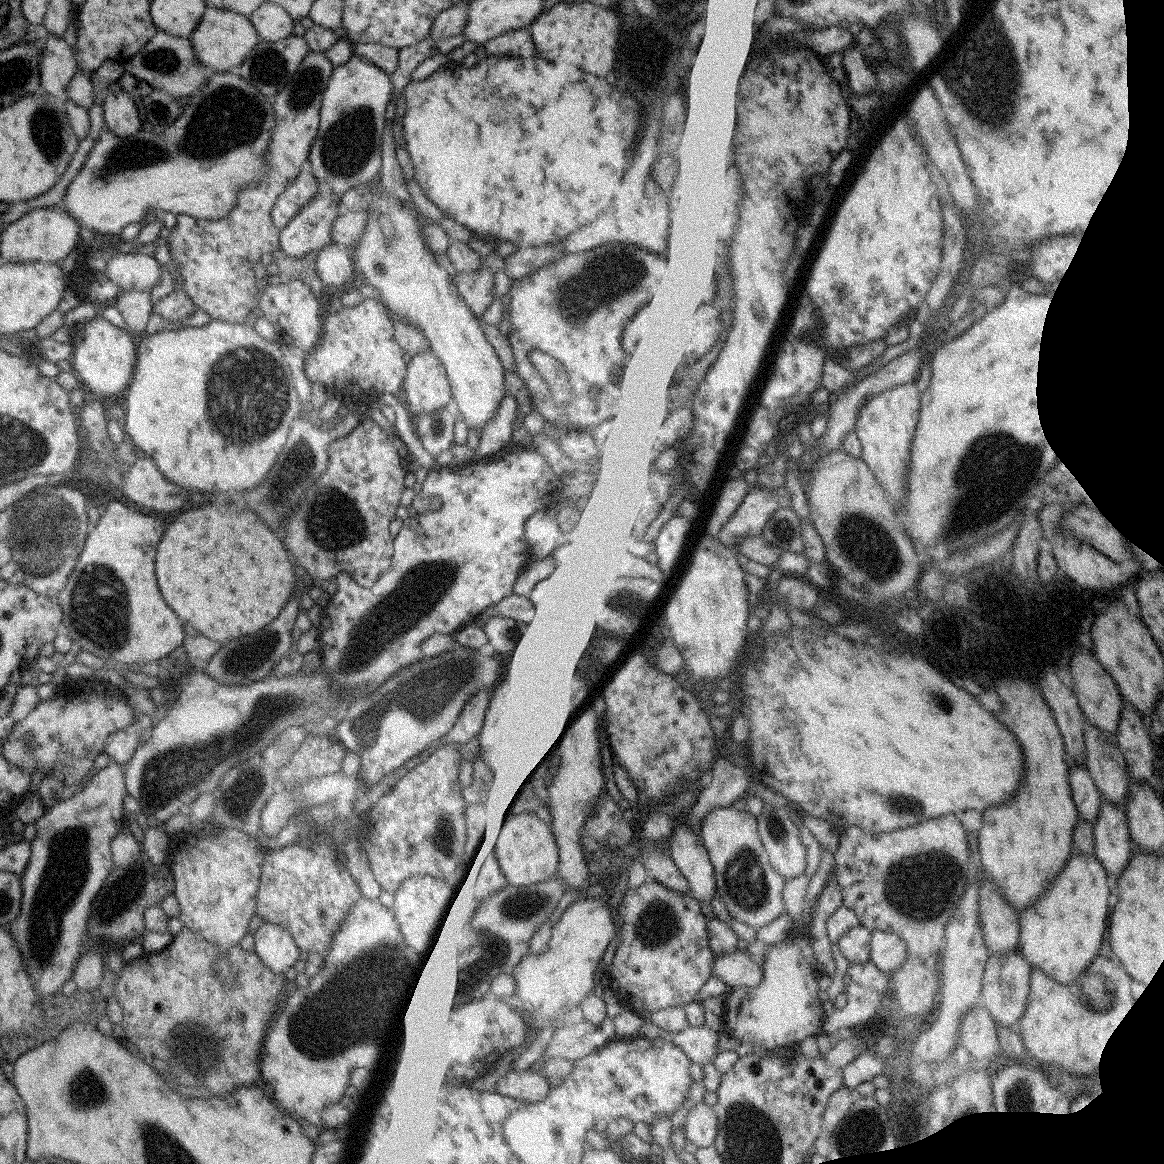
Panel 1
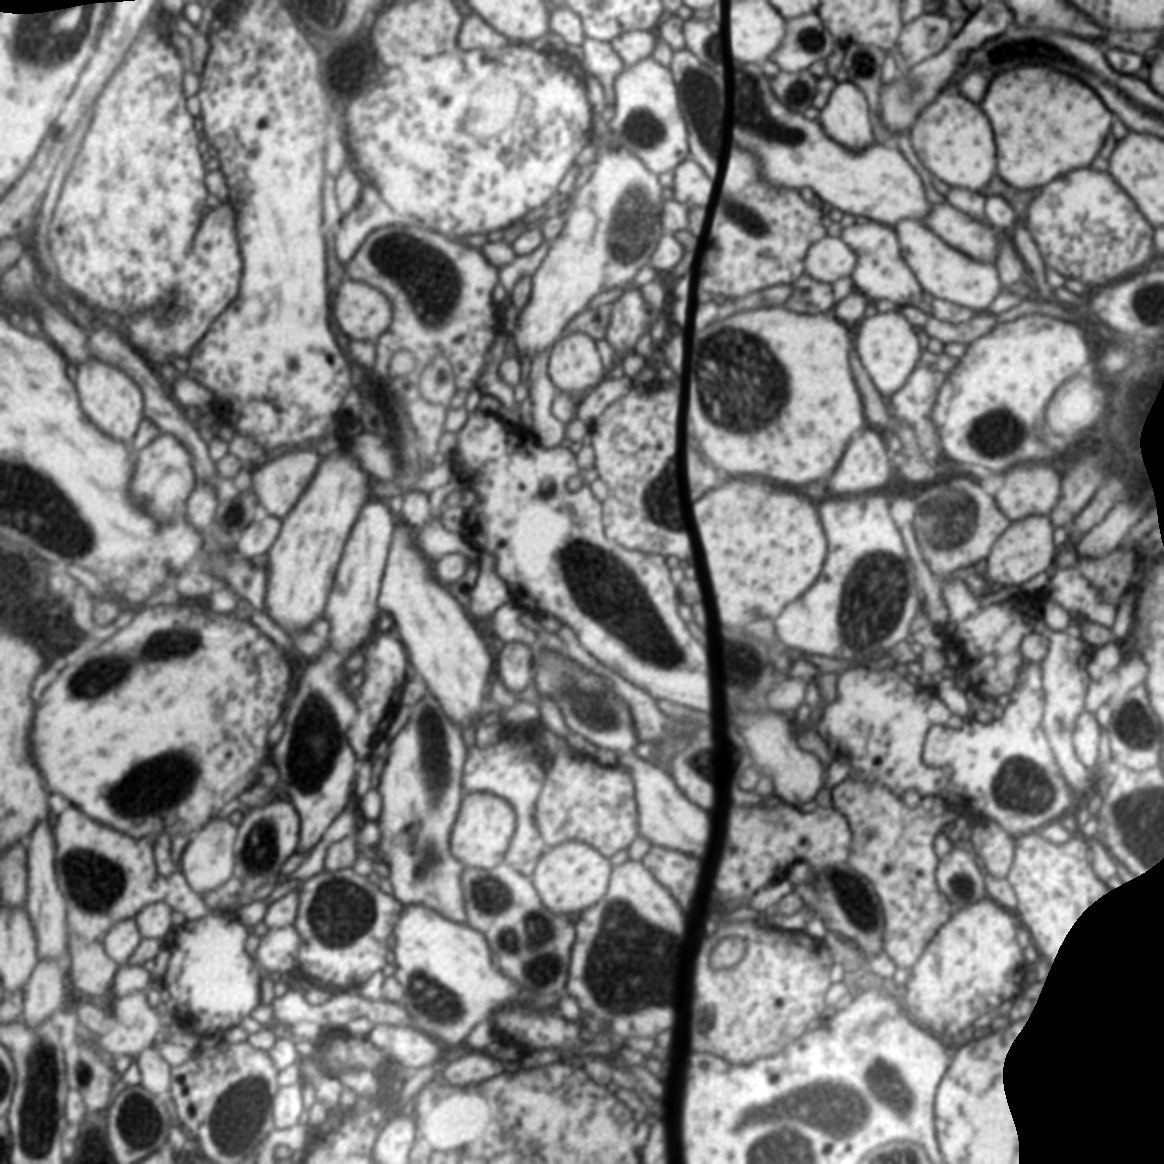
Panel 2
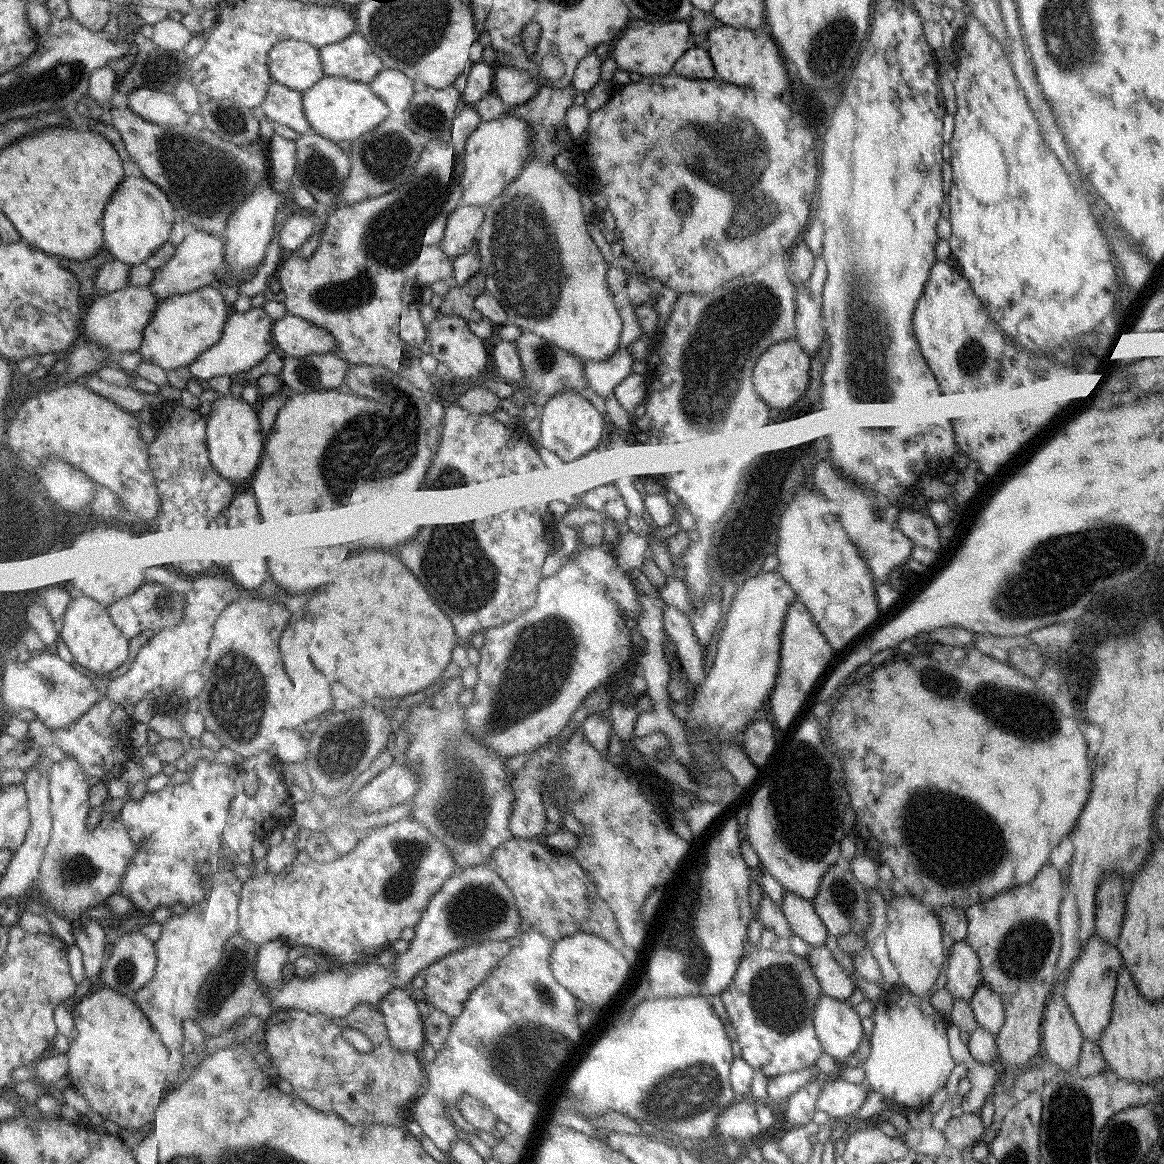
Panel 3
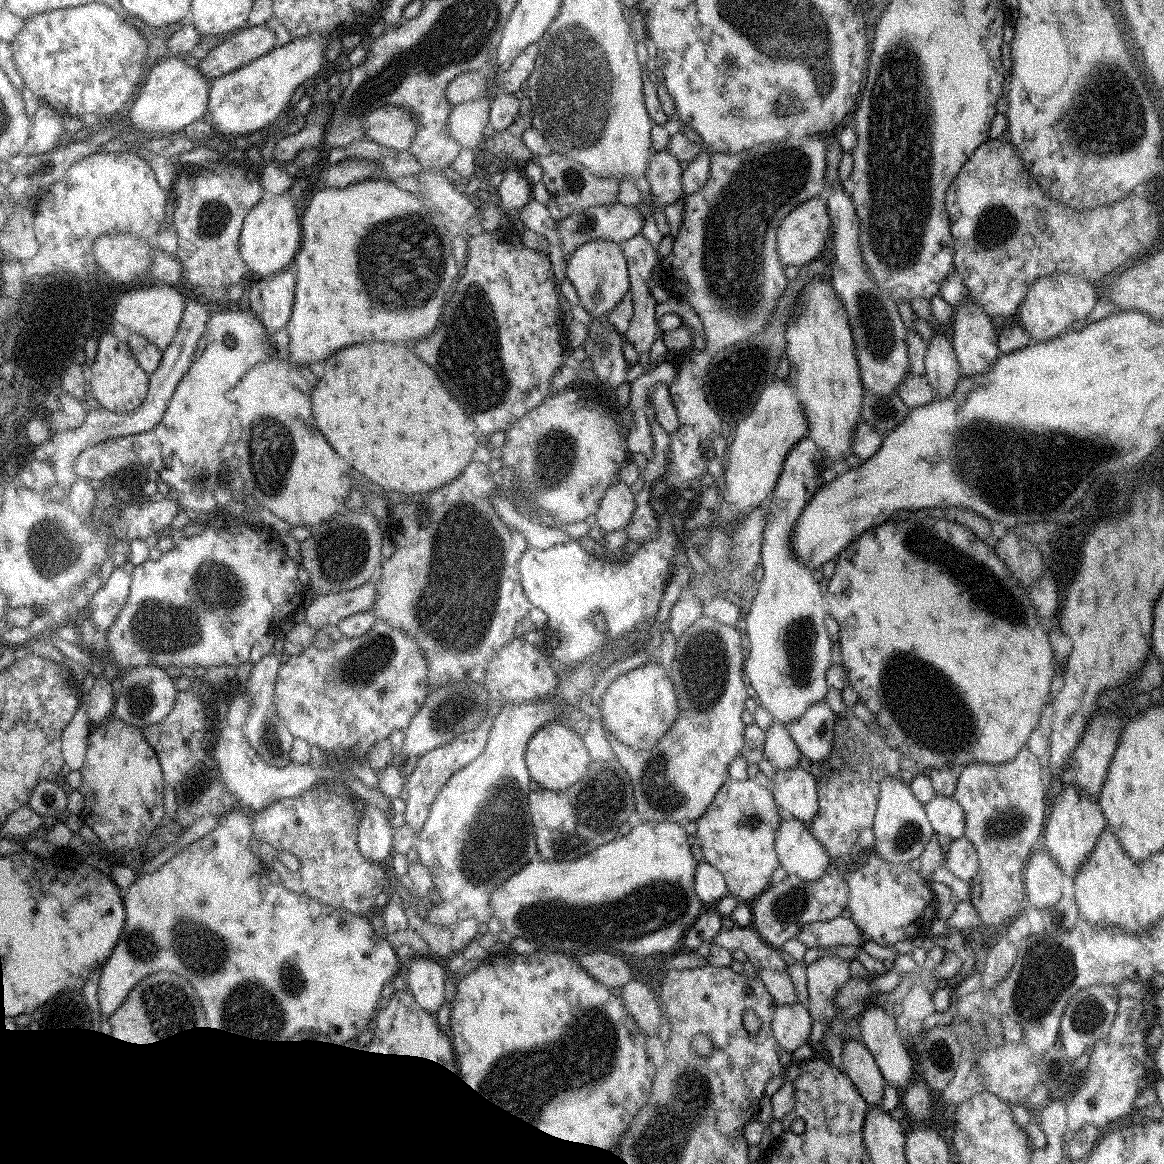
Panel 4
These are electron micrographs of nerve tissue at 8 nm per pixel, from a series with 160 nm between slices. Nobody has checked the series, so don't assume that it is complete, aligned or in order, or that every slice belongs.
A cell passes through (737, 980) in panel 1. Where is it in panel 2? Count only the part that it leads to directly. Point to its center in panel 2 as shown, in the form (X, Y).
(277, 952)

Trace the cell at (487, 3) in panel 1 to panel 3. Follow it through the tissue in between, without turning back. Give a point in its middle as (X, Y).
(646, 49)

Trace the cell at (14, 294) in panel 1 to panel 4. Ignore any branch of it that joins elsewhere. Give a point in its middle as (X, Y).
(248, 101)

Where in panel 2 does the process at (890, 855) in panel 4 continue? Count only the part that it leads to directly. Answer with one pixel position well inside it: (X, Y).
(208, 862)

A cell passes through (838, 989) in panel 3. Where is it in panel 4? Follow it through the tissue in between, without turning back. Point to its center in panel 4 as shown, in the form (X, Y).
(794, 791)

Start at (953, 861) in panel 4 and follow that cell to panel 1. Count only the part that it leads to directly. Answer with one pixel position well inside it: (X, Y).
(888, 952)

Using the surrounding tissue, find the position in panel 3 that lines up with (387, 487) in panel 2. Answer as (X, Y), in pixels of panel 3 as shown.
(765, 569)

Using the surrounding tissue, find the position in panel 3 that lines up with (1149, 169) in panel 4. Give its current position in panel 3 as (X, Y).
(1115, 280)

